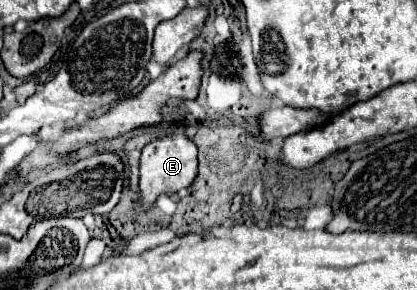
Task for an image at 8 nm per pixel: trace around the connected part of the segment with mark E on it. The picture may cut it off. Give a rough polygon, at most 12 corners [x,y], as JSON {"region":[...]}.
{"region":[[182,120],[140,156],[140,200],[188,188],[198,148]]}

